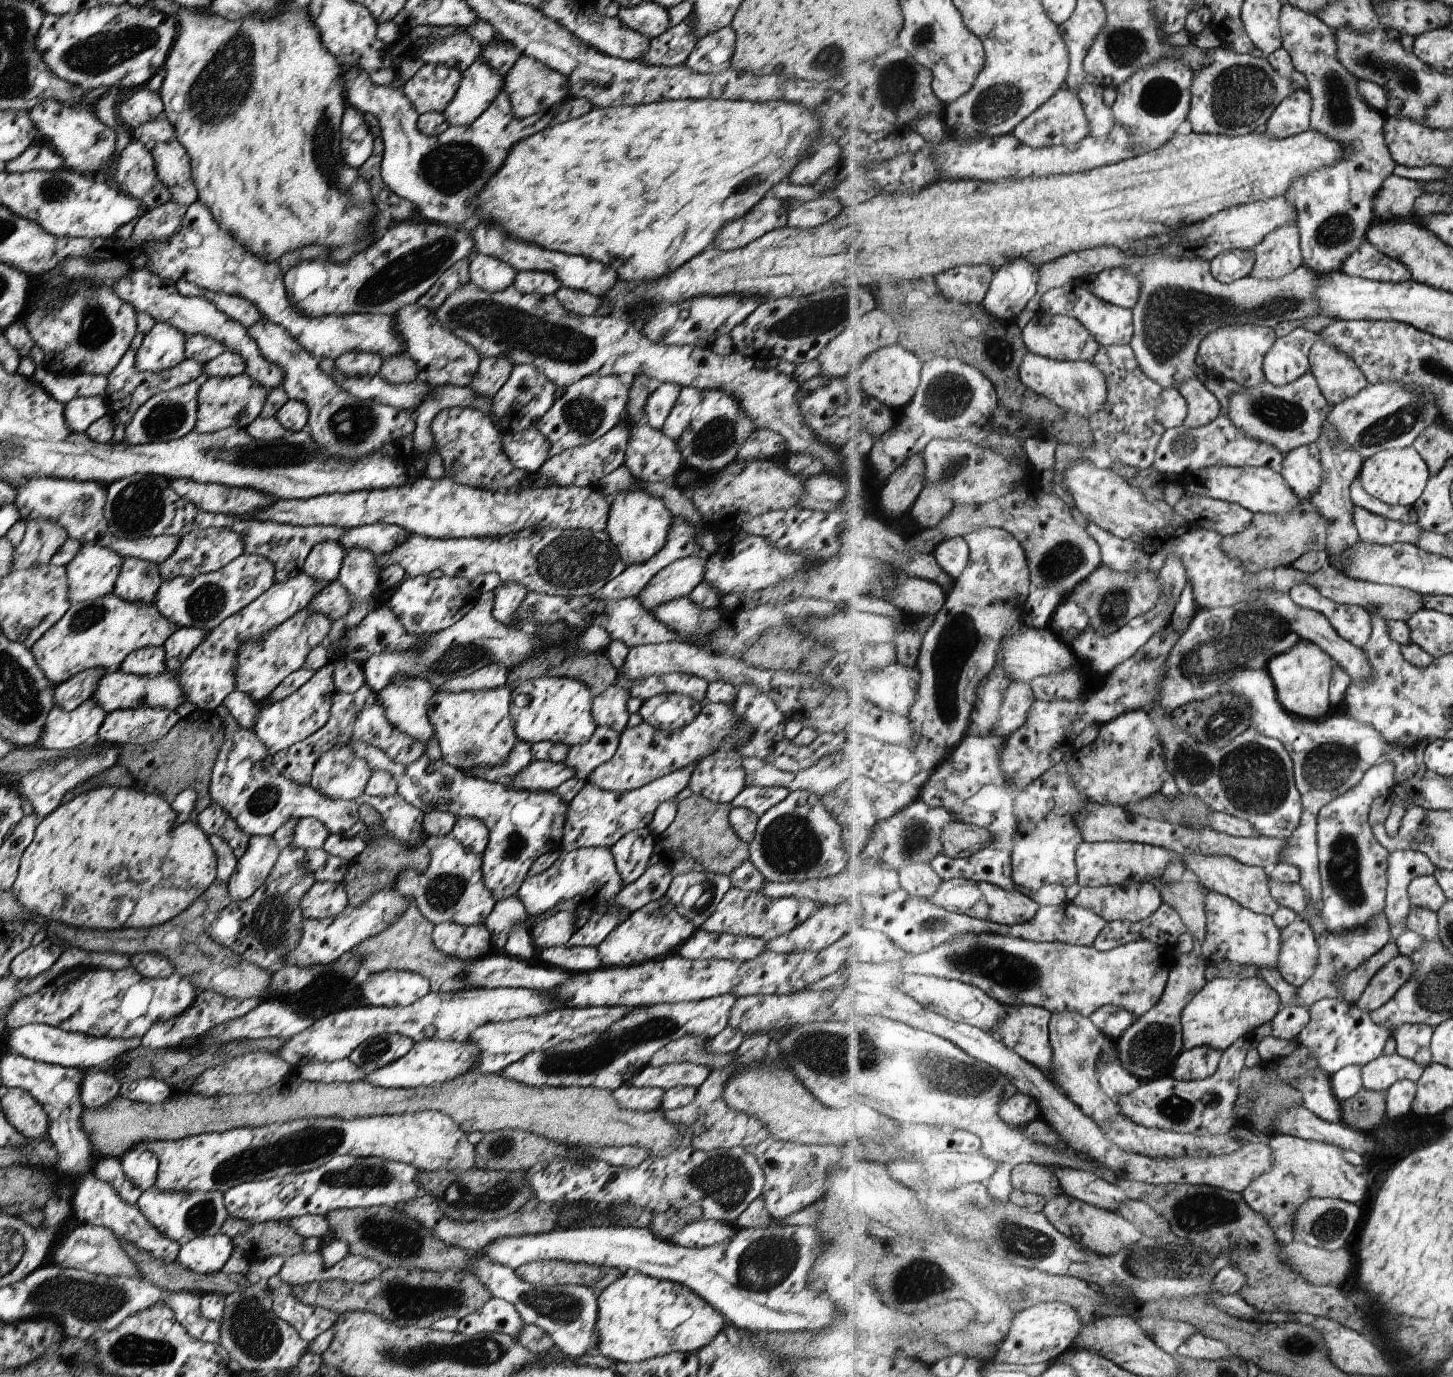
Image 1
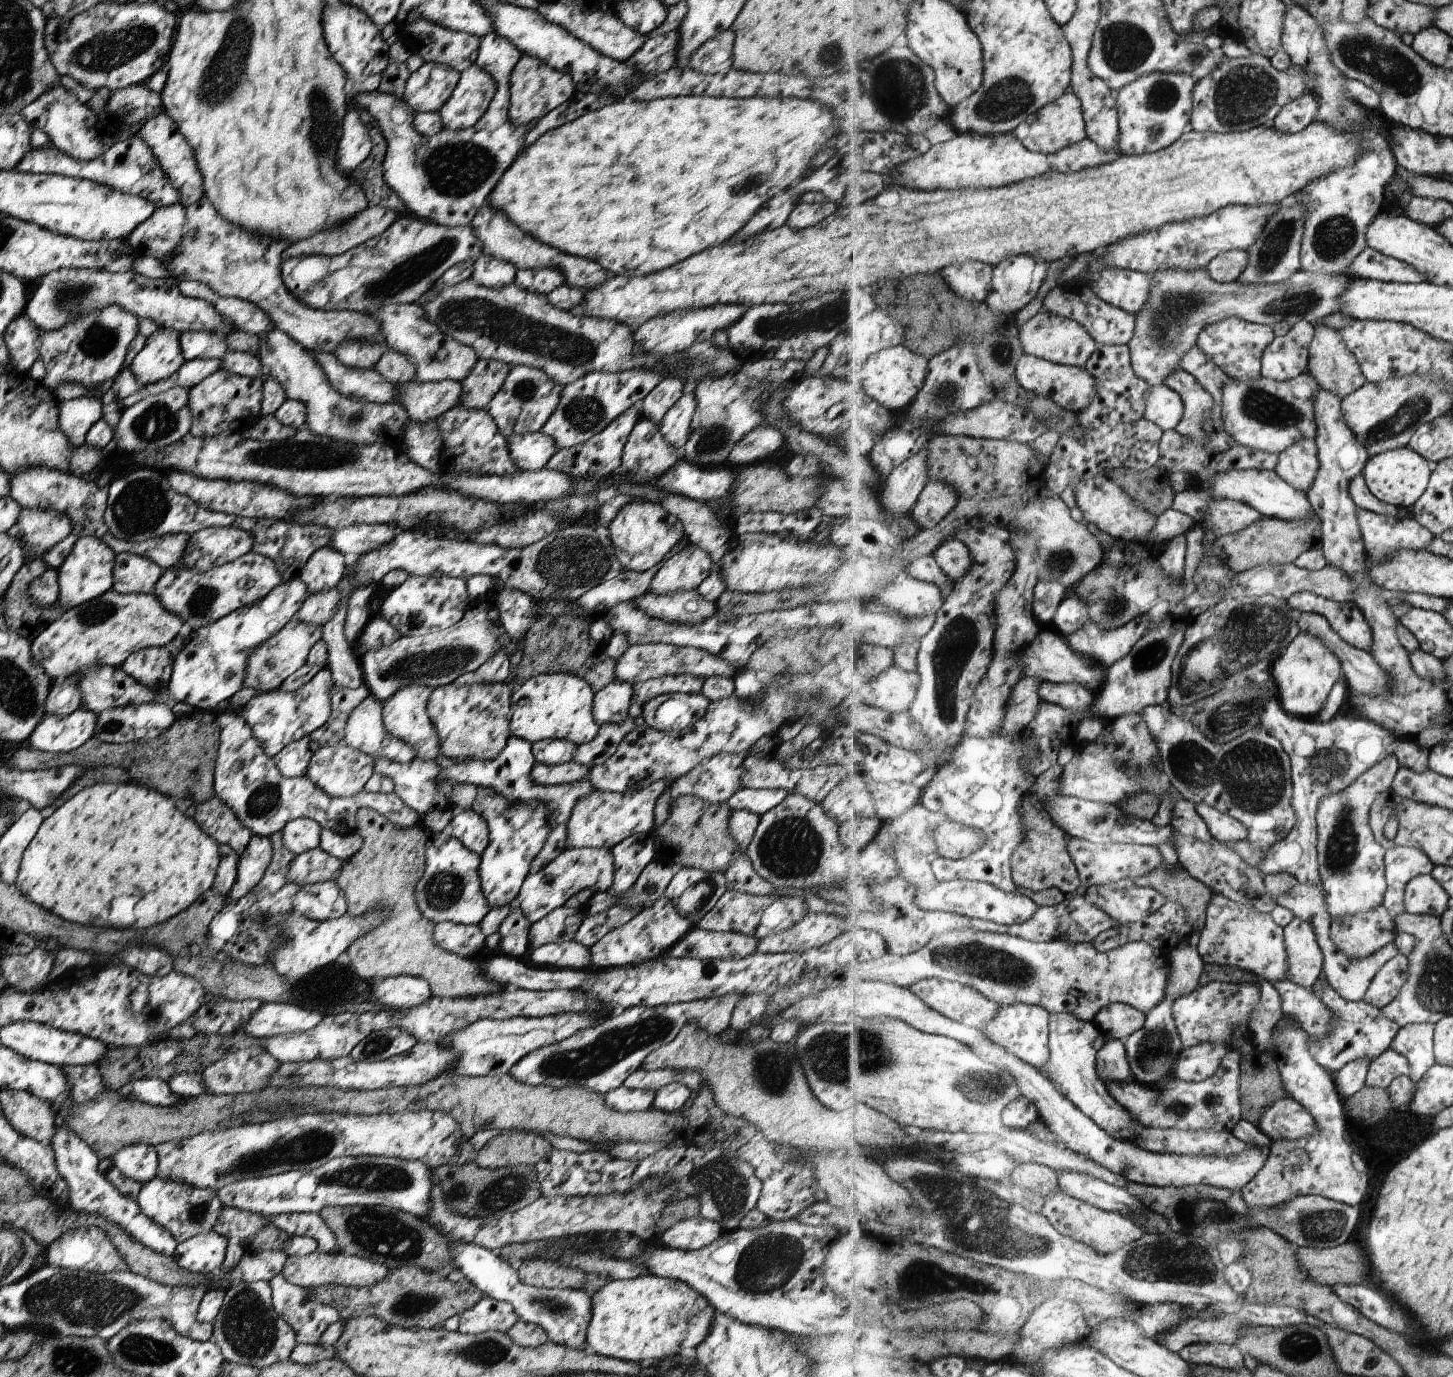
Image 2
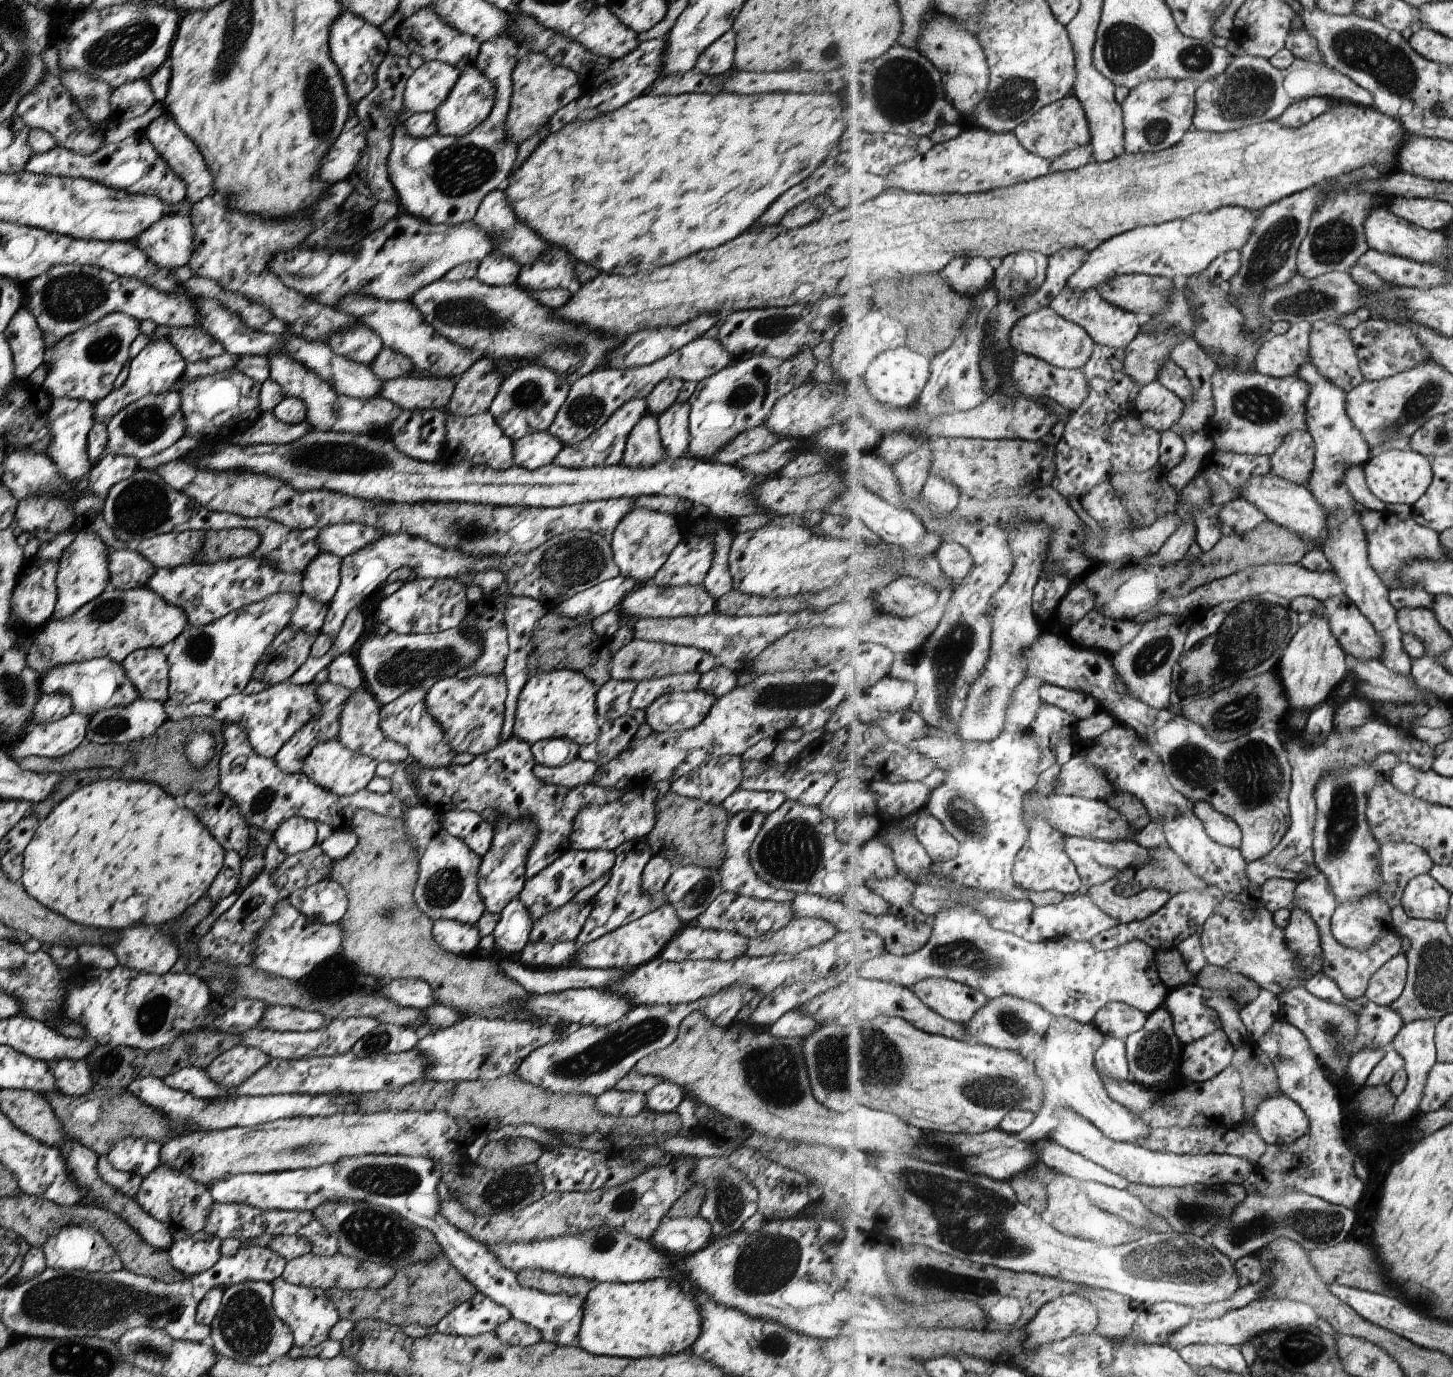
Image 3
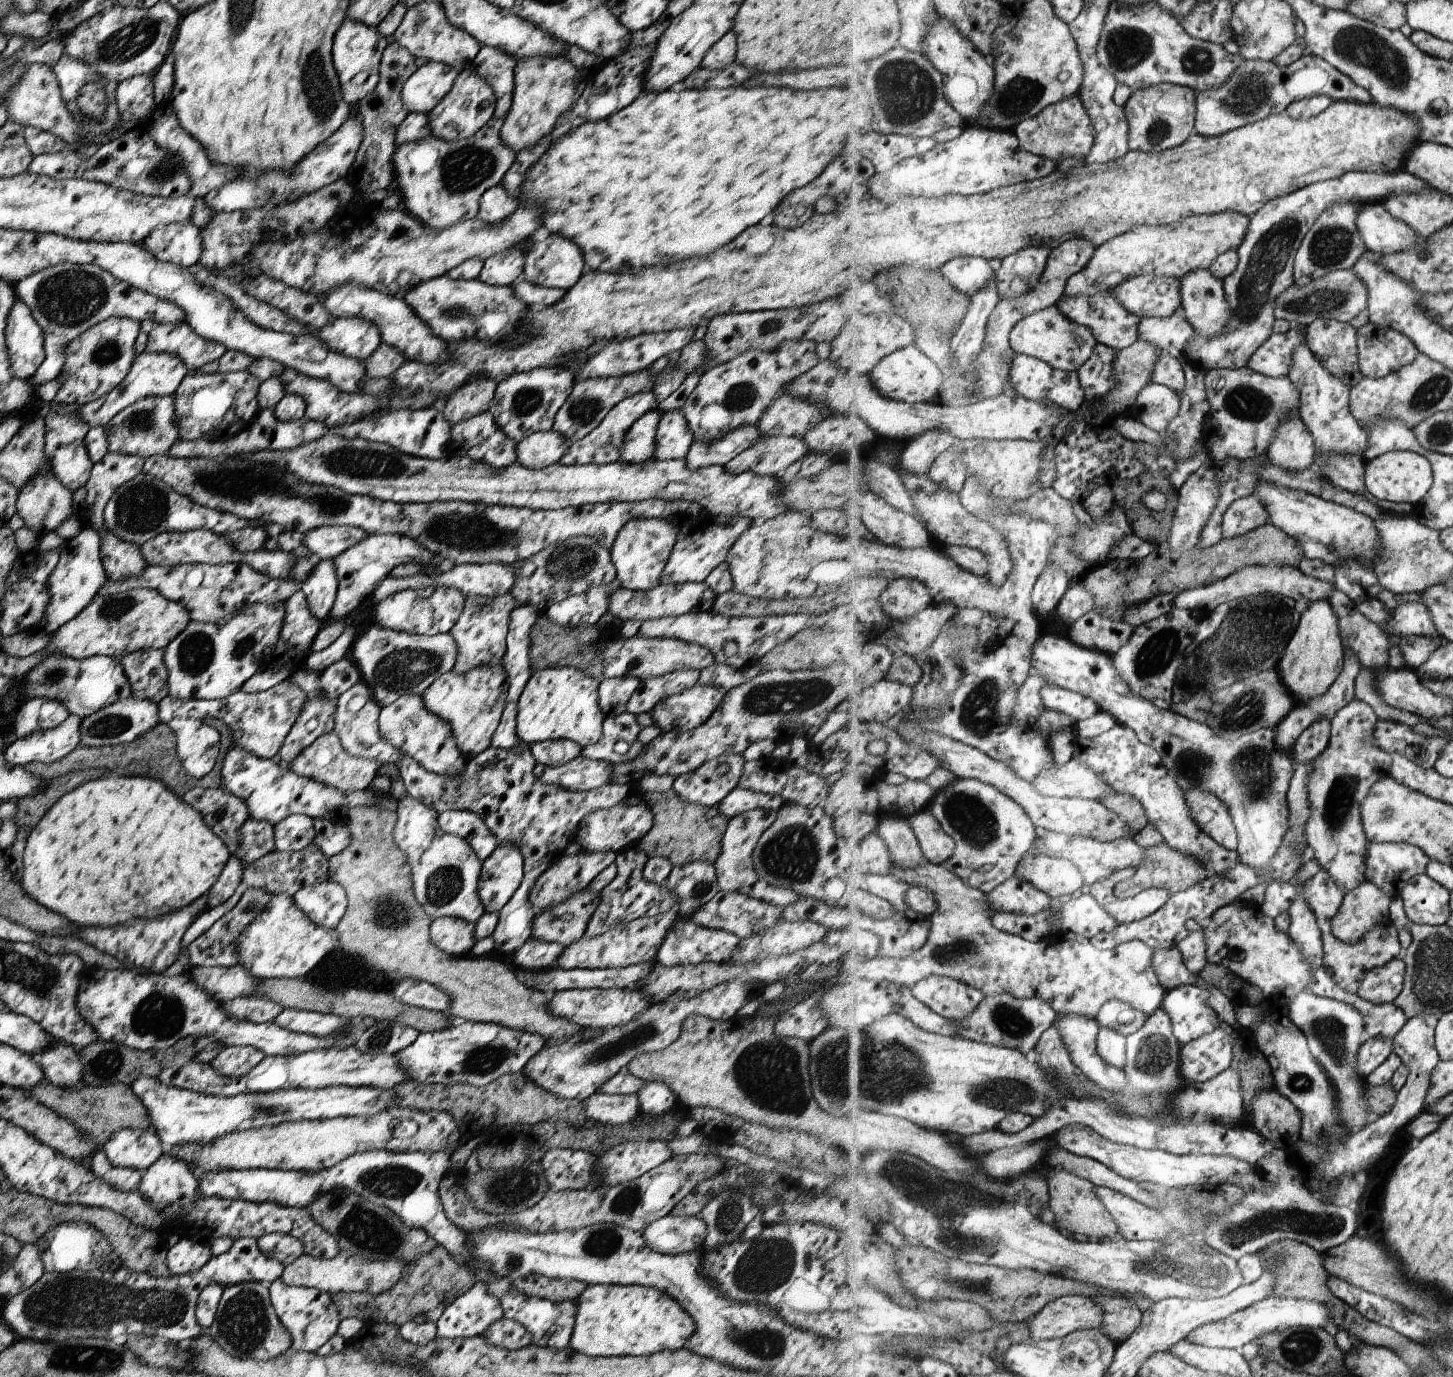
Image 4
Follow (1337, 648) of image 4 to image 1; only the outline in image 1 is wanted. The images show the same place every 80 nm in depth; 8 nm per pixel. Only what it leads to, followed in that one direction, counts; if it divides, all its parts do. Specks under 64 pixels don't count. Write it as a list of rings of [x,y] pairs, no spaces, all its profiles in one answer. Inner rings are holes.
[[[1300,642],[1285,654],[1278,654],[1271,659],[1269,674],[1277,684],[1277,692],[1281,704],[1297,717],[1321,720],[1333,713],[1334,707],[1330,699],[1332,672],[1335,671],[1335,660],[1318,644]]]

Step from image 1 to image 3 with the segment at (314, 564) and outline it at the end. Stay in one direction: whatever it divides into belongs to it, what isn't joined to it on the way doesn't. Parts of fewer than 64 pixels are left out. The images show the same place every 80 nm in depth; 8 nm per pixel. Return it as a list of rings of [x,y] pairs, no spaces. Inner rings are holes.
[[[319,552],[302,570],[301,592],[320,603],[329,604],[340,581],[340,562],[334,554]]]

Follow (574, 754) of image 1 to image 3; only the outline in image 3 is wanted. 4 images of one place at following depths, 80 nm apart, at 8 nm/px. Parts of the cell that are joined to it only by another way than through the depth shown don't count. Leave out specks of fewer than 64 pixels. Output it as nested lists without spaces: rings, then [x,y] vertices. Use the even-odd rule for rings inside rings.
[[[631,709],[619,718],[600,721],[598,737],[578,747],[577,757],[598,765],[607,762],[629,744],[638,726]]]

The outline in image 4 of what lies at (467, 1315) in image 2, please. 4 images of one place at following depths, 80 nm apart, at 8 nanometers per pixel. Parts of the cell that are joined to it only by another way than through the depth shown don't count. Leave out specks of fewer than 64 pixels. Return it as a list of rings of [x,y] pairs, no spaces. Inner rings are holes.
[[[475,1281],[465,1294],[447,1305],[435,1321],[435,1337],[452,1339],[479,1336],[492,1322],[503,1318],[498,1300],[486,1290],[485,1283]]]

